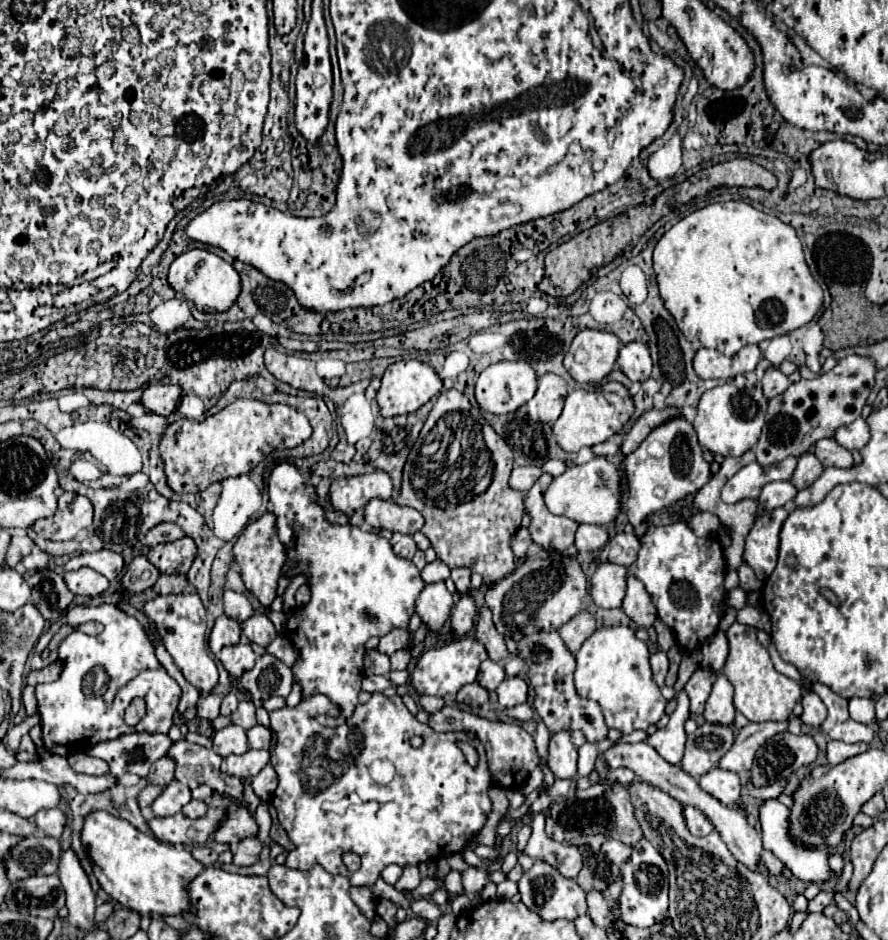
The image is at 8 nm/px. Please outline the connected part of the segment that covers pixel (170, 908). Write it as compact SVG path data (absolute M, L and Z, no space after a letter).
M92 811L86 815L80 841L88 849L100 887L122 907L138 911L140 915L182 915L184 911L192 911L186 885L204 865L184 847L162 843L152 835L140 833L132 823L108 815L108 811Z

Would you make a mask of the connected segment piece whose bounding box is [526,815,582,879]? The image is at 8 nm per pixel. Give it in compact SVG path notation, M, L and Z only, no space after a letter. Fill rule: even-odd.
M534 815L532 819L532 837L526 845L526 853L536 859L544 859L554 865L564 877L578 877L582 869L582 853L578 847L564 847L546 837L544 833L544 815Z

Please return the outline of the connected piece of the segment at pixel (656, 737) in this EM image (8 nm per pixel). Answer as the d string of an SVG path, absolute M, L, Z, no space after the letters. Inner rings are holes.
M682 689L678 693L678 707L670 715L668 725L648 737L648 743L672 765L678 765L682 761L682 753L684 753L684 745L686 745L684 721L688 717L690 717L690 699L688 699L686 691Z

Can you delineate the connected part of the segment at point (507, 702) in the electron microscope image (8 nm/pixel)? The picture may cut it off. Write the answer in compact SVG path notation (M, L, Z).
M506 677L500 687L496 689L498 693L498 703L504 707L504 709L512 709L520 703L526 703L526 697L528 697L528 685L522 677Z

